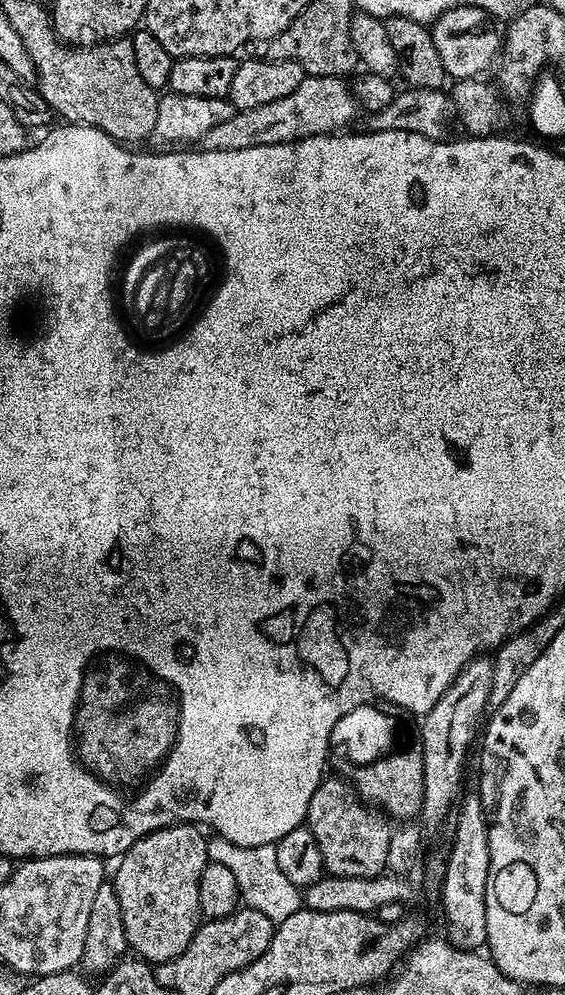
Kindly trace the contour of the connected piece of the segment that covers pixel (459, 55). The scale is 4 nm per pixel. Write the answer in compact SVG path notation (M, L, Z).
M458 6L437 16L430 25L438 58L442 58L445 77L453 81L471 80L485 75L488 67L497 63L504 46L504 32L501 21L484 8Z

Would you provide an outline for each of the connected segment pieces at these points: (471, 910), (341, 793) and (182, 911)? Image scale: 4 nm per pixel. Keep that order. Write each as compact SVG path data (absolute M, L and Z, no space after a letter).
M473 794L463 800L464 797L459 801L458 809L454 814L456 833L452 836L452 849L448 852L448 861L444 864L444 881L440 884L440 904L444 907L445 918L448 919L447 939L457 948L480 950L488 943L486 938L486 882L490 874L490 846L488 845L490 820L486 815L486 805L479 795Z
M331 776L321 780L314 790L306 821L306 827L312 831L318 848L322 850L325 873L367 880L379 876L387 869L393 825L385 813L365 804L347 779Z
M195 824L159 828L131 844L119 857L114 887L118 906L122 906L128 946L139 959L153 966L178 958L202 923L198 882L210 855L208 840L200 832Z

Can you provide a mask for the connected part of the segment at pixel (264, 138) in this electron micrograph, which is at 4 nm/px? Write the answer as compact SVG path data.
M310 76L286 98L254 106L254 110L238 110L226 122L214 126L210 134L198 141L206 152L214 150L246 150L250 146L274 146L311 136L326 136L339 133L356 116L358 97L351 83L342 76Z

